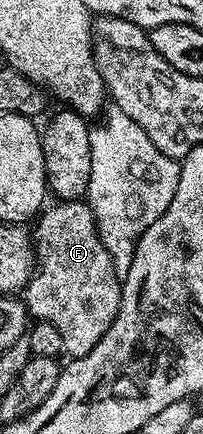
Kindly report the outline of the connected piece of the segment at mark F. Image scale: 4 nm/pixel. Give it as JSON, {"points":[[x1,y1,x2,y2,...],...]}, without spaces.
{"points":[[60,200,52,205,39,213,33,228,37,263,27,282,25,303,35,320,57,326,64,353,78,358,89,354,113,326,123,286,117,270,113,270,113,258,101,242,90,206,83,200]]}

